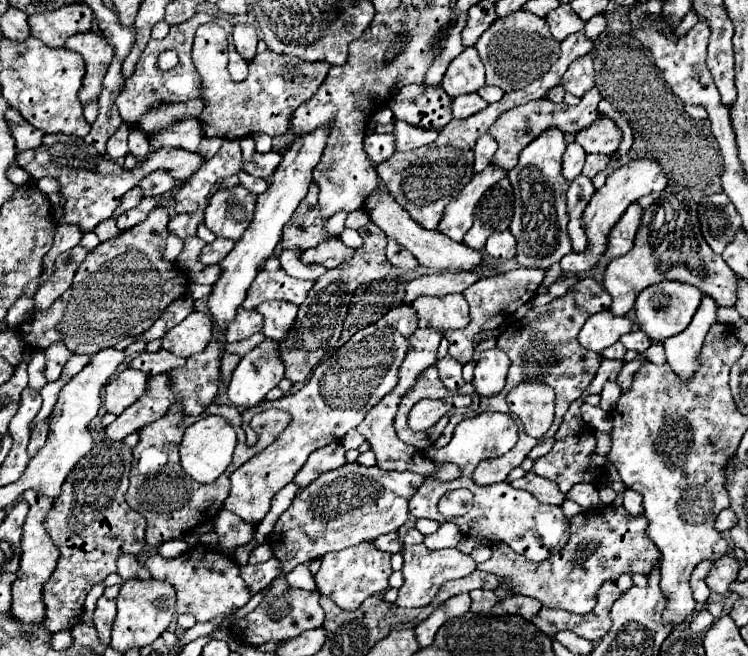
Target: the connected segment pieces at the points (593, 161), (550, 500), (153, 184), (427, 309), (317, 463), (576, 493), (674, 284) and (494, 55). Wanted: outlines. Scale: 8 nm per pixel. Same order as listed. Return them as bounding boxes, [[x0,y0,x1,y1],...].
[[582,155,610,179],[510,473,566,505],[140,169,176,197],[412,295,470,331],[294,443,346,489],[568,483,600,509],[634,281,702,341],[476,9,560,91]]

